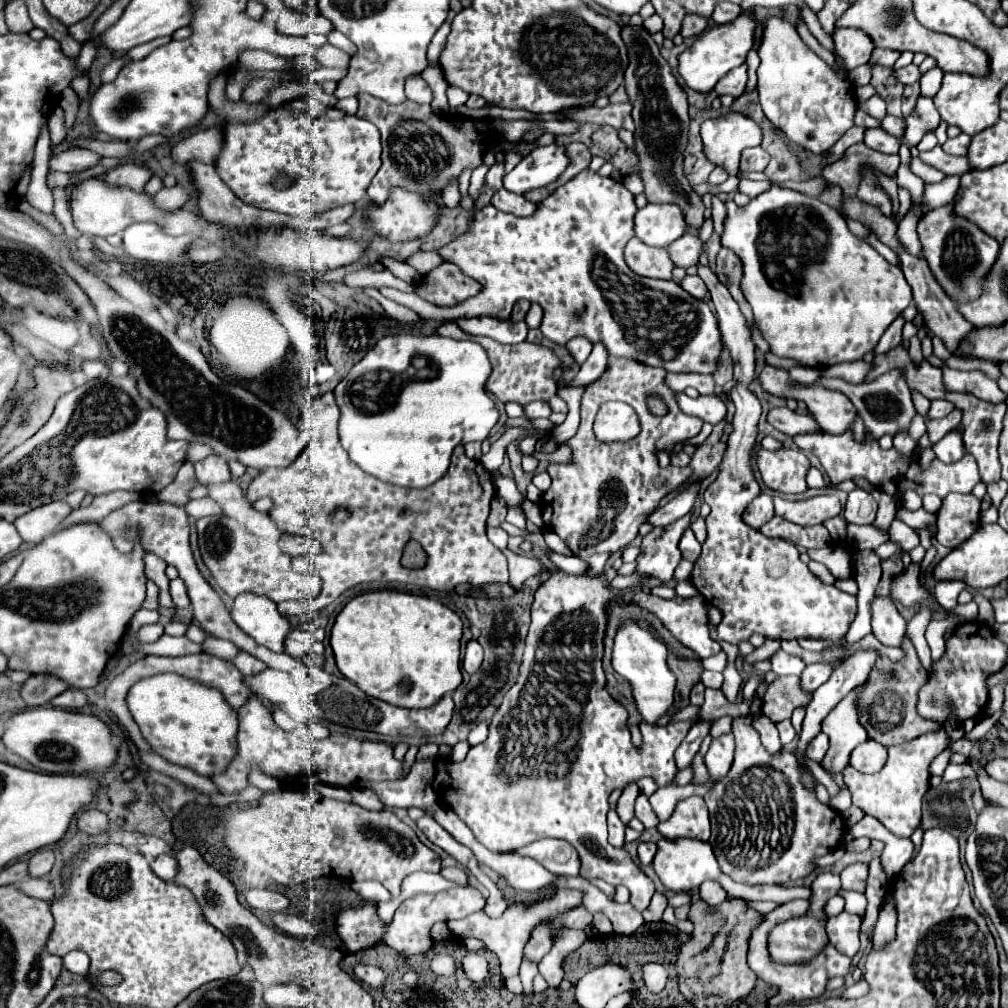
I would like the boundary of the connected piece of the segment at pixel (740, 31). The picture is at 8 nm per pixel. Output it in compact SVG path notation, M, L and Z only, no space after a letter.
M738 17L736 21L726 25L712 25L702 35L698 35L694 43L678 55L678 73L680 77L684 77L684 83L698 93L712 91L720 77L746 61L746 53L752 49L754 43L754 27L754 19Z

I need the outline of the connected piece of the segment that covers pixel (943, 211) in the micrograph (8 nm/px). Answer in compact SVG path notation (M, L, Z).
M950 203L930 209L924 217L920 217L918 237L930 271L934 273L940 287L948 293L948 297L954 301L976 301L976 297L980 297L984 291L984 277L988 275L988 269L992 269L996 263L1000 243L980 231L974 223L954 217Z

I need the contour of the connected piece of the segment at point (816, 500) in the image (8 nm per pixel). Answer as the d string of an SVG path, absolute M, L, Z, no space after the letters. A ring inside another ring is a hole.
M818 495L804 501L786 501L782 497L774 497L774 507L776 515L796 525L818 525L842 511L836 495Z

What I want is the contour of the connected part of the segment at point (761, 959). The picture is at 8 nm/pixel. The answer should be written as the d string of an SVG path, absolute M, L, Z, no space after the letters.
M794 899L794 901L788 901L788 903L782 903L778 905L774 911L762 915L762 921L760 925L756 925L756 929L752 931L752 937L750 937L750 943L748 943L748 965L750 969L762 979L766 981L768 985L774 985L777 989L777 993L769 1000L770 1007L779 1007L782 1003L788 1003L788 1001L808 1001L808 999L816 999L816 997L822 997L826 993L826 985L832 977L844 977L846 973L852 971L854 967L854 961L850 957L844 957L842 953L838 953L832 945L828 945L816 959L812 959L808 965L776 965L770 961L768 957L768 949L766 949L766 937L770 933L770 929L780 923L780 921L786 921L790 917L796 917L796 915L802 915L806 913L808 909L808 901L804 899Z

